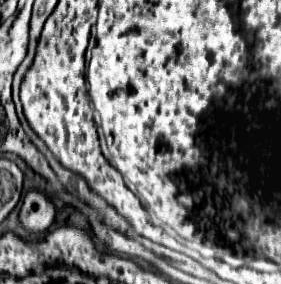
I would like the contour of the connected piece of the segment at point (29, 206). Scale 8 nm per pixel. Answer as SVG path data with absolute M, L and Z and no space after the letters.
M32 189L24 197L24 203L20 207L18 219L20 219L20 225L28 233L32 233L32 235L44 233L54 221L54 205L42 193Z

